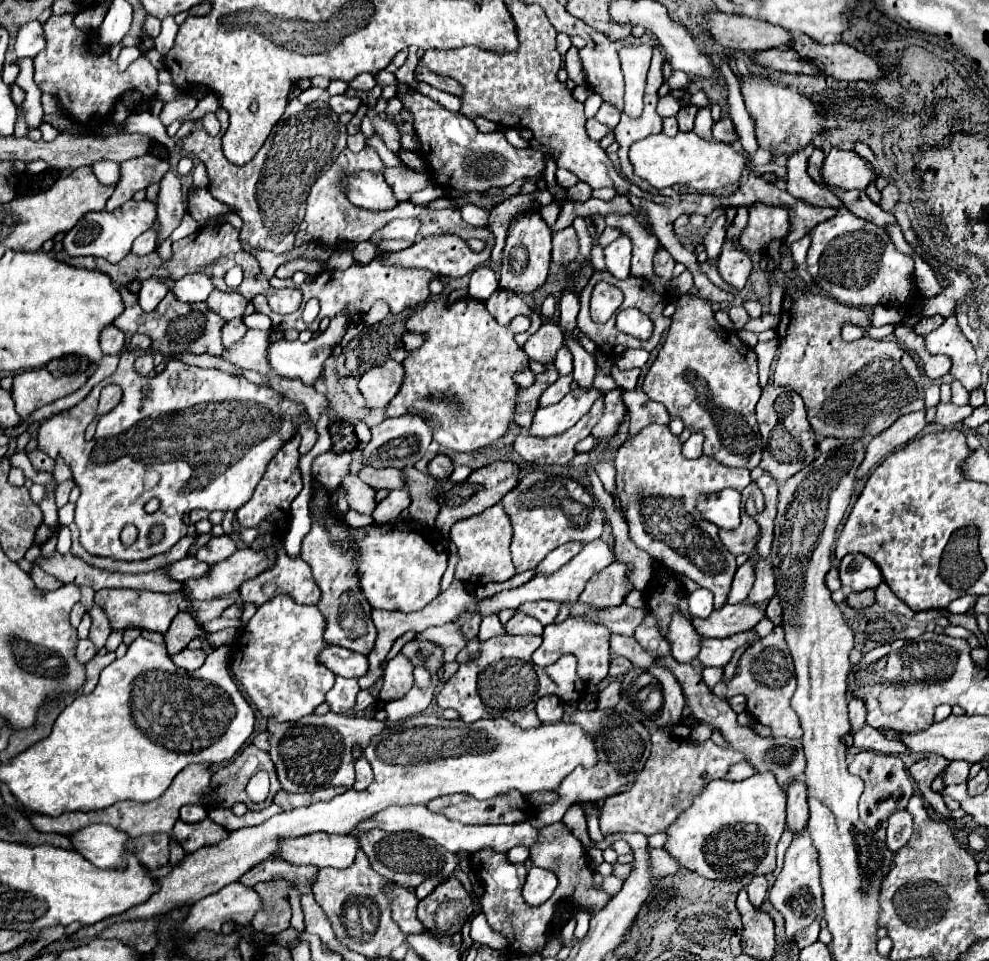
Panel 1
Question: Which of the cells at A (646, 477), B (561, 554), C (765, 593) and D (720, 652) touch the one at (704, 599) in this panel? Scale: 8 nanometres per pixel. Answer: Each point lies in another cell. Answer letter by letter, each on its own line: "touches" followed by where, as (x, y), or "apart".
A: touches (710, 592)
B: apart
C: apart
D: apart

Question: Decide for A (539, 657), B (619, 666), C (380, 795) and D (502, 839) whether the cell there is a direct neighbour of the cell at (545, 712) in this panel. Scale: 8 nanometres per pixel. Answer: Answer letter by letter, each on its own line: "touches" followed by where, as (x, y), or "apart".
A: apart
B: apart
C: touches (552, 722)
D: apart

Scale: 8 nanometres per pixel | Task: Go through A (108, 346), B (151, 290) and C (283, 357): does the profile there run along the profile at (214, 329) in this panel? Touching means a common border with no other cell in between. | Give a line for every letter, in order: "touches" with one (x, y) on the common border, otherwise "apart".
A: touches (118, 328)
B: touches (156, 305)
C: apart

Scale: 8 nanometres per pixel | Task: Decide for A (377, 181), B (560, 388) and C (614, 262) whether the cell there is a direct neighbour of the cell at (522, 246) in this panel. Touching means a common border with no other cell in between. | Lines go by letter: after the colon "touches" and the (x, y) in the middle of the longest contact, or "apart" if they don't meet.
A: apart
B: apart
C: apart

